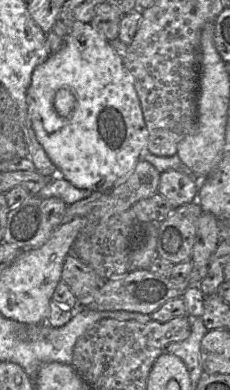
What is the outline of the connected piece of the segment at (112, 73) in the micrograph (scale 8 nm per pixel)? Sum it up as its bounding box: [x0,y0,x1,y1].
[26,22,148,192]

